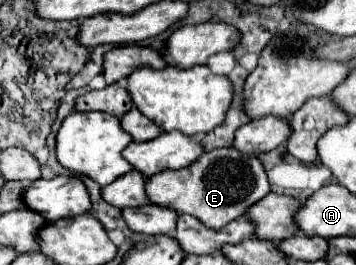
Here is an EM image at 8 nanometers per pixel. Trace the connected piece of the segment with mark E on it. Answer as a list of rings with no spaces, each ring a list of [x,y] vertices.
[[[216,148],[214,152],[204,152],[200,156],[200,160],[196,160],[188,168],[166,170],[166,172],[150,176],[146,190],[148,190],[148,198],[150,198],[152,204],[172,208],[178,214],[192,214],[192,216],[200,218],[206,226],[222,228],[228,222],[244,216],[246,210],[252,204],[256,204],[258,200],[262,200],[270,192],[270,182],[268,182],[266,170],[264,170],[264,166],[262,166],[262,162],[260,162],[258,156],[250,156],[248,158],[248,156],[240,154],[236,148]]]

